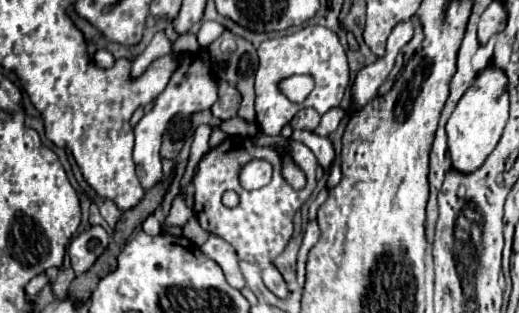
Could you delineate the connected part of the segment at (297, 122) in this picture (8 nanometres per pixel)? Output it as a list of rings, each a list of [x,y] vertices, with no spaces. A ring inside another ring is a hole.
[[[302,109],[300,113],[296,113],[296,117],[292,119],[292,129],[306,129],[306,131],[314,131],[316,125],[320,123],[320,115],[314,109]]]

